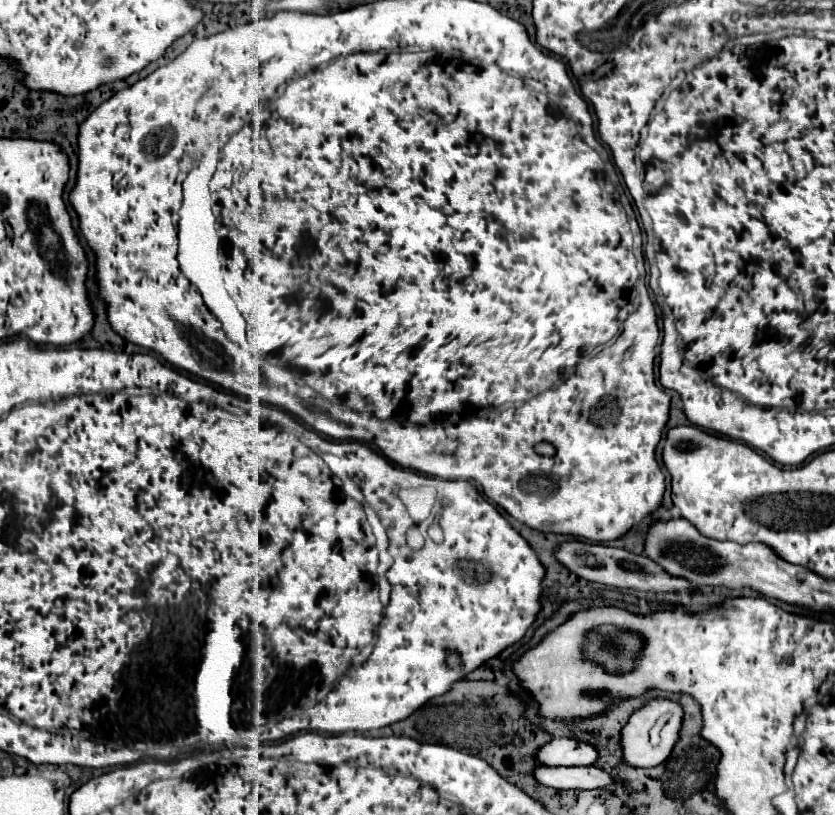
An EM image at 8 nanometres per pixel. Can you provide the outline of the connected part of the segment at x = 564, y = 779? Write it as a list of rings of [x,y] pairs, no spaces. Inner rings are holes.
[[[538,766],[534,770],[534,778],[550,788],[568,790],[568,788],[582,788],[582,790],[596,790],[596,788],[610,788],[614,784],[608,772],[602,772],[598,766]]]

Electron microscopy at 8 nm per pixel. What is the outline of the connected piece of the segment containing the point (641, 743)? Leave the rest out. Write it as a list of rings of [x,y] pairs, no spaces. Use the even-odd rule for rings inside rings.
[[[652,698],[652,700],[646,702],[642,708],[638,708],[638,710],[630,716],[628,724],[626,724],[624,730],[622,730],[622,746],[624,746],[624,760],[626,760],[626,764],[638,766],[638,768],[652,768],[652,766],[662,764],[662,762],[670,756],[674,744],[678,742],[678,736],[680,736],[680,730],[682,730],[682,720],[684,720],[684,708],[682,708],[678,702],[672,702],[672,700],[668,700],[668,698]],[[666,712],[672,712],[672,718],[668,720],[668,724],[666,724],[664,730],[662,730],[662,740],[660,740],[660,744],[658,744],[658,746],[652,746],[650,740],[648,740],[648,732],[650,732],[650,728],[654,726],[654,722],[656,722],[662,714],[666,714]]]

